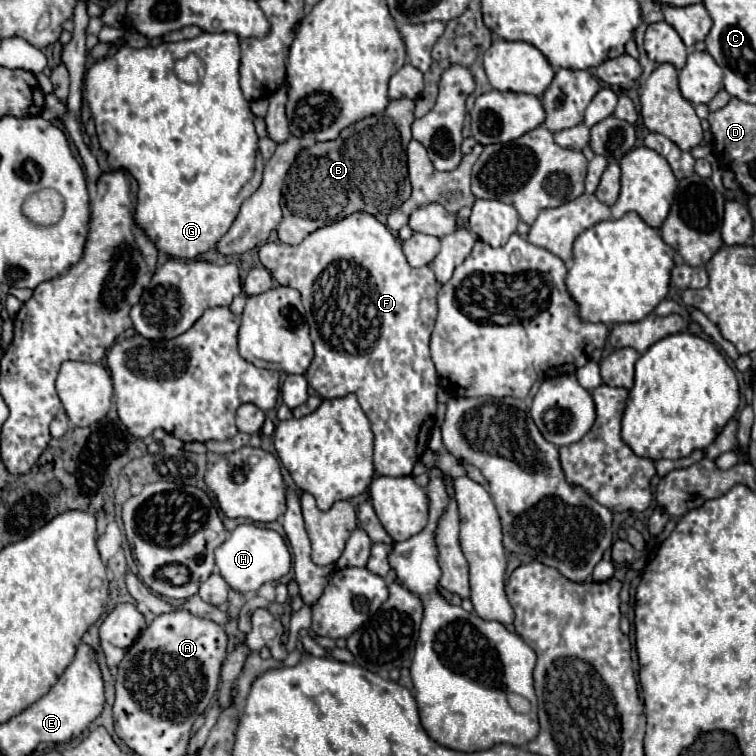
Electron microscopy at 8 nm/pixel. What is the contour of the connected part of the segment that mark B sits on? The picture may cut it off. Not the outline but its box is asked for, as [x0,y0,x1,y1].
[277,100,413,246]

